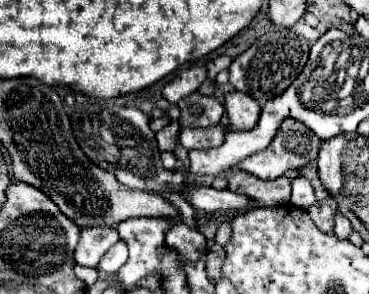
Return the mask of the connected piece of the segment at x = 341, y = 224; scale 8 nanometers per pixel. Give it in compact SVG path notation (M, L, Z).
M338 211L334 219L336 219L336 227L334 227L334 233L336 233L338 237L342 237L342 239L348 239L348 235L352 233L352 225L350 225L348 217L344 217L344 215Z

